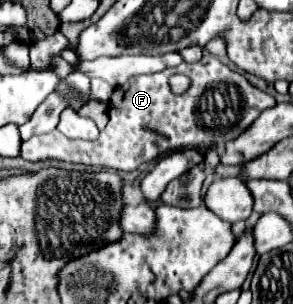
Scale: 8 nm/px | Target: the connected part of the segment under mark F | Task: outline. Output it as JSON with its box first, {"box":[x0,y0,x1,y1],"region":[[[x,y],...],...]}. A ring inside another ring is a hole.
{"box":[20,53,276,171],"region":[[[206,53],[198,63],[184,63],[160,73],[132,77],[122,87],[114,89],[108,103],[110,121],[96,141],[70,141],[56,130],[24,141],[20,157],[32,163],[62,161],[72,165],[134,171],[138,165],[158,157],[158,153],[174,149],[204,149],[210,145],[220,147],[224,141],[236,139],[264,109],[268,109],[268,99],[270,107],[276,105],[272,95],[268,97],[268,93],[254,87],[242,73]],[[176,73],[184,73],[190,79],[190,87],[182,95],[176,95],[170,89],[170,77]]]}

